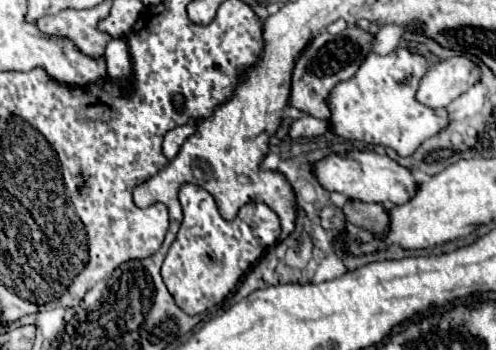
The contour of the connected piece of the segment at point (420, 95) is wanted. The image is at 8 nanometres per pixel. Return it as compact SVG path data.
M452 57L430 67L420 81L416 99L430 107L440 109L450 105L458 95L470 89L480 77L480 69L466 57Z

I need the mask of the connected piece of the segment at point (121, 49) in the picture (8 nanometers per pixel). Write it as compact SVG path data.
M114 39L106 47L106 65L108 65L108 77L116 81L128 79L132 65L128 55L128 45L124 39Z

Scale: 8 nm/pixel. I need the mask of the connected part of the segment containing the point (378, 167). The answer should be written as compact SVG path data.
M350 151L344 155L330 155L314 163L314 169L324 189L338 191L350 199L358 199L364 203L402 205L414 197L414 191L418 191L418 181L410 173L410 169L396 163L388 155L378 155L374 151Z

